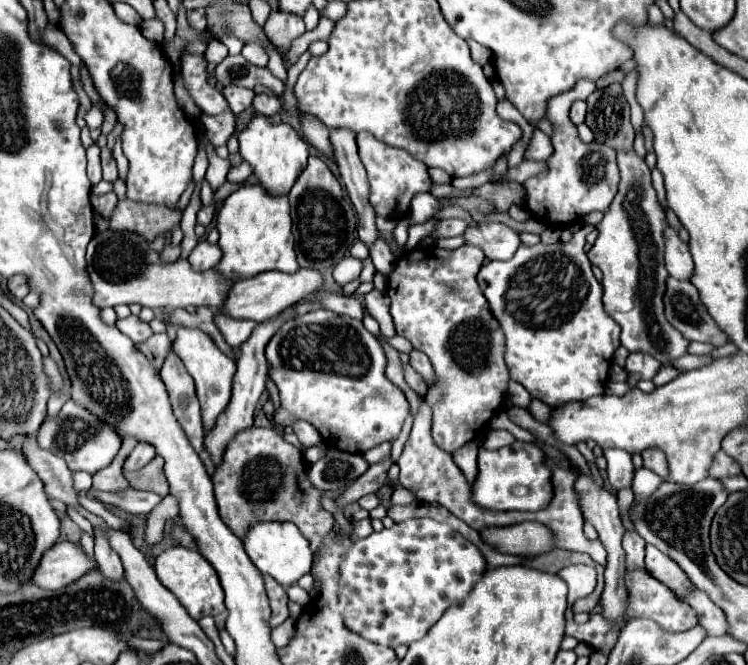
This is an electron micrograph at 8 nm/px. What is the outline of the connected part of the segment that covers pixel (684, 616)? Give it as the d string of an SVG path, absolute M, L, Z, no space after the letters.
M645 569L625 571L625 589L629 589L629 609L625 609L625 621L633 617L649 617L669 631L687 631L699 625L697 613L693 613L693 609L685 601L681 601L665 583L657 581Z

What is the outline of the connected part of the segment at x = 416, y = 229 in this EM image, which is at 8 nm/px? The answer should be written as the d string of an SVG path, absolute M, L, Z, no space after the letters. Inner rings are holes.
M431 218L423 224L411 225L408 229L406 250L413 251L413 249L416 249L421 239L429 236L435 230L437 221L436 218Z

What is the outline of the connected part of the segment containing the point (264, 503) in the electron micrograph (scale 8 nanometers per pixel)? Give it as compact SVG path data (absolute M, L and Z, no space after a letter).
M255 427L239 431L225 447L223 459L213 473L215 501L223 523L243 539L255 523L289 521L299 527L303 537L315 551L321 539L335 527L335 519L319 503L321 491L309 479L309 465L303 461L301 451L287 443L283 435L271 427Z

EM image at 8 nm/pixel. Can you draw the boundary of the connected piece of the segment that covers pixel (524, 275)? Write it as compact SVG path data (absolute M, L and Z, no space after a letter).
M585 225L577 231L571 241L553 245L519 245L517 253L509 261L491 261L481 267L477 283L489 301L493 317L499 321L505 333L505 363L513 381L529 389L531 397L541 399L549 407L567 401L585 401L595 395L605 393L607 371L619 343L619 325L603 311L601 295L603 287L591 273L591 263L583 251L585 235L593 227Z

